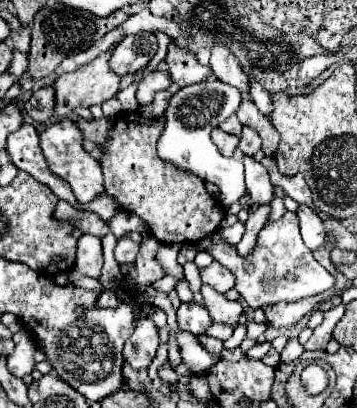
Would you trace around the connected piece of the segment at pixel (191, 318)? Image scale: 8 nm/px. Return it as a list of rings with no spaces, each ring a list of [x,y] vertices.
[[[194,302],[180,304],[176,314],[178,314],[178,326],[182,330],[186,330],[186,332],[196,334],[196,336],[204,334],[204,330],[212,324],[208,310],[204,306],[200,306],[200,304],[194,304]]]

